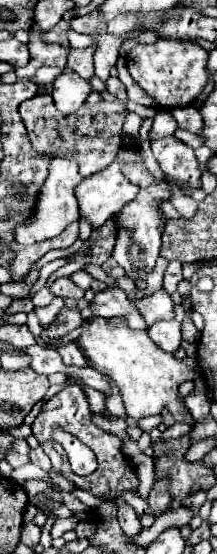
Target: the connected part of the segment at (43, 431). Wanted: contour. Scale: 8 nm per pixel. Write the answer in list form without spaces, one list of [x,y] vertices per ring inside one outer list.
[[[63,386],[61,392],[57,392],[49,402],[45,402],[45,406],[43,406],[43,410],[39,412],[37,420],[31,424],[33,436],[35,436],[39,442],[49,440],[53,428],[61,428],[61,430],[77,436],[85,446],[89,446],[89,448],[95,452],[95,456],[97,456],[97,460],[99,460],[97,470],[95,470],[91,476],[83,476],[83,478],[81,478],[81,476],[77,476],[77,474],[71,472],[67,454],[63,452],[61,444],[53,442],[53,448],[55,448],[55,450],[61,454],[61,458],[63,458],[61,474],[63,474],[69,482],[73,482],[77,488],[83,488],[83,490],[91,492],[93,496],[103,496],[103,494],[107,494],[107,492],[111,492],[111,490],[127,492],[127,490],[135,490],[135,488],[137,488],[139,478],[137,478],[135,468],[129,464],[129,460],[127,460],[125,454],[121,452],[121,440],[119,440],[117,436],[113,436],[113,434],[107,434],[107,432],[99,430],[99,428],[91,422],[91,408],[89,408],[87,396],[83,394],[81,388],[77,388],[77,386]]]

